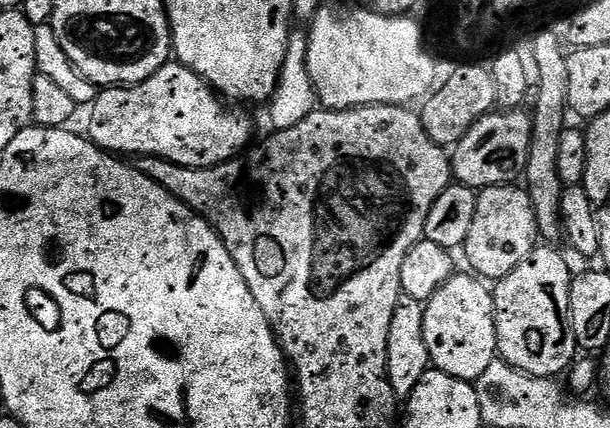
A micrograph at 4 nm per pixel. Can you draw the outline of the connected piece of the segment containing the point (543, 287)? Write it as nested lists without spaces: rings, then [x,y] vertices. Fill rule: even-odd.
[[[535,245],[533,252],[520,260],[508,276],[497,279],[492,290],[497,357],[534,378],[557,379],[558,374],[565,375],[580,354],[570,311],[572,269],[565,256],[554,249],[558,248]]]

